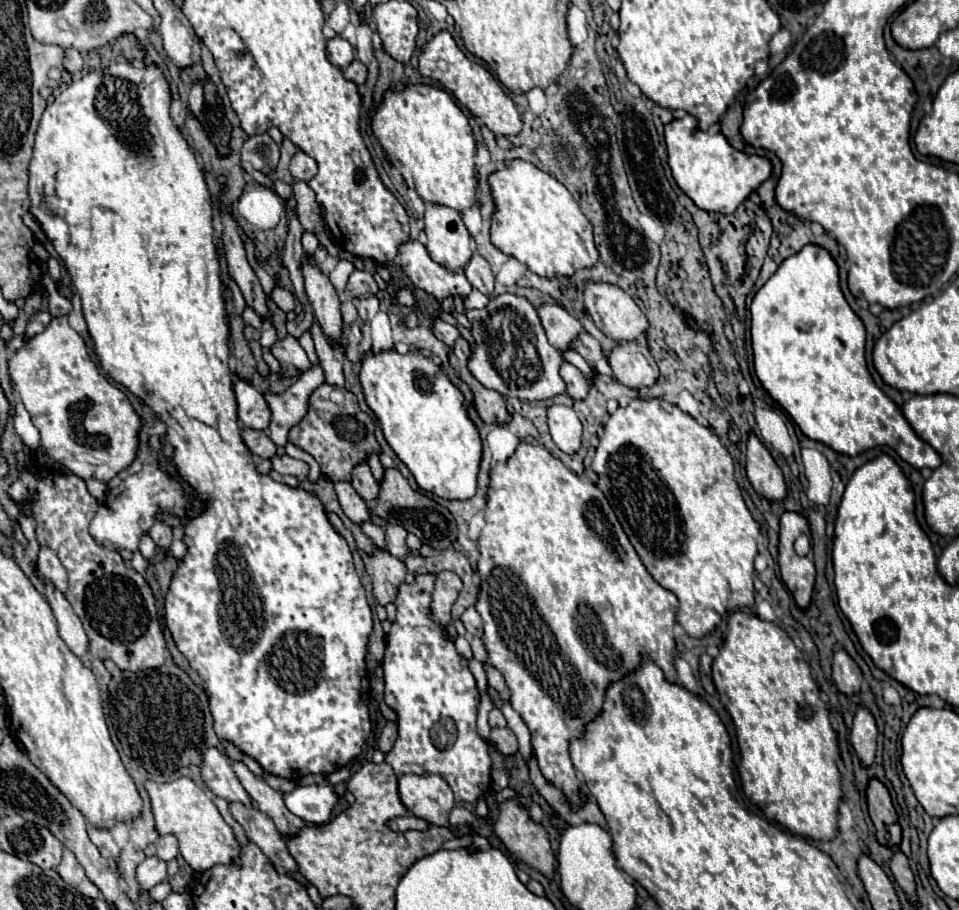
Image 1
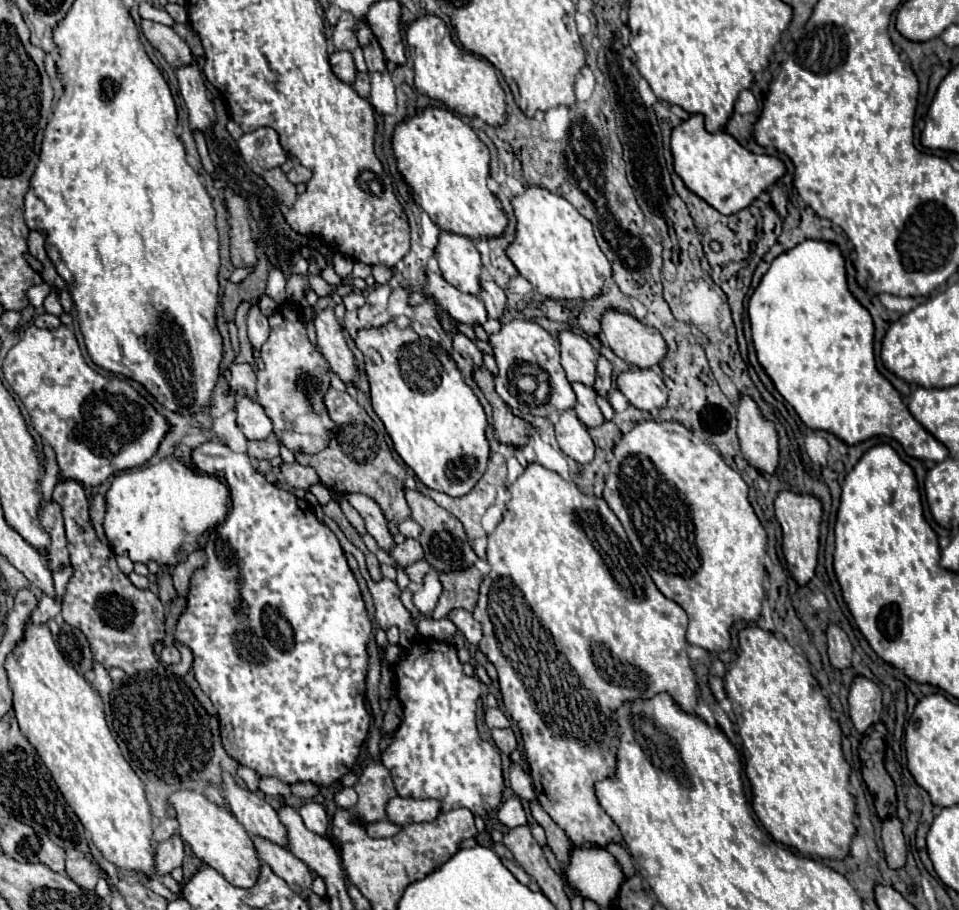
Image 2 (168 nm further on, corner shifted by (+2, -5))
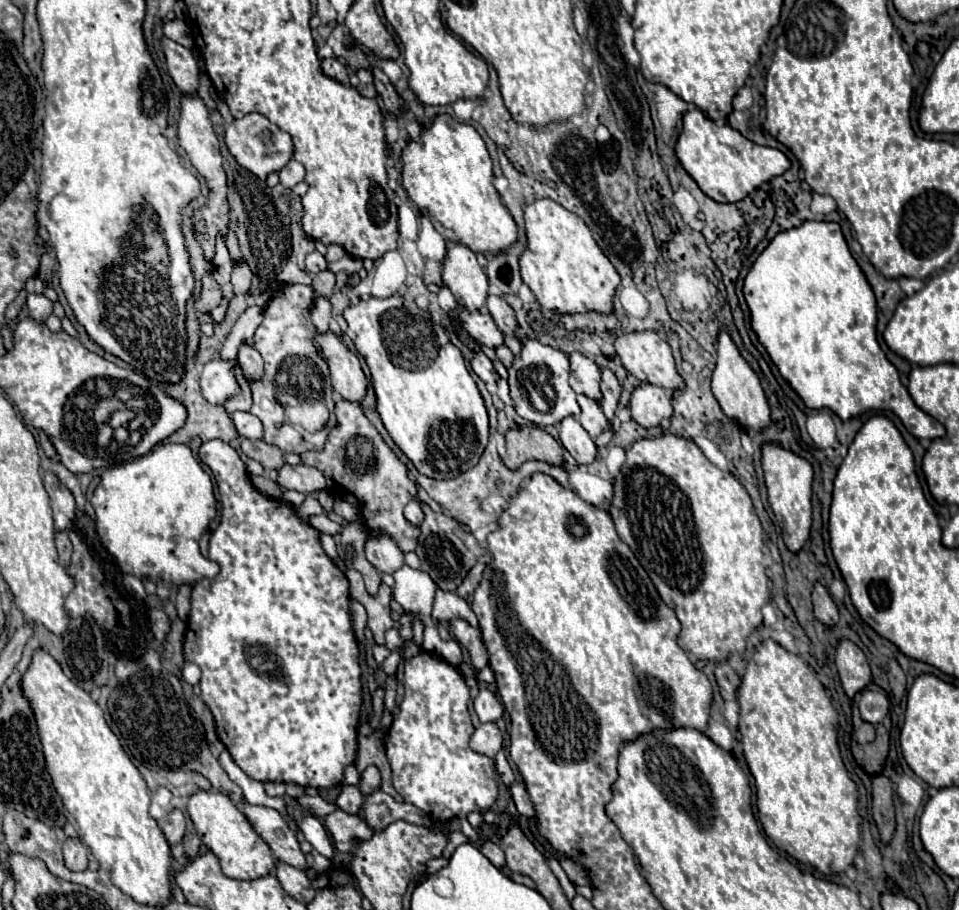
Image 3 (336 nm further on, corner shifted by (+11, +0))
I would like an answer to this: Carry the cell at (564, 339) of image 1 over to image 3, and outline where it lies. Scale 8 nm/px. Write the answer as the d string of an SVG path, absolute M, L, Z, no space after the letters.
M571 353L569 361L571 361L569 383L571 383L573 391L579 395L587 395L593 401L599 401L601 399L601 389L599 389L601 371L599 371L599 367L581 353Z

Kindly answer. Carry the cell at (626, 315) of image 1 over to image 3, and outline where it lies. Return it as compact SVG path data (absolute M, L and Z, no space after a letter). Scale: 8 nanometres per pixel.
M641 331L641 333L623 335L623 337L619 337L615 341L615 349L617 349L617 355L623 361L625 369L631 375L635 375L641 383L653 383L657 387L671 389L671 391L685 389L685 381L677 373L675 359L671 355L671 347L669 347L669 343L659 333L655 333L655 331Z

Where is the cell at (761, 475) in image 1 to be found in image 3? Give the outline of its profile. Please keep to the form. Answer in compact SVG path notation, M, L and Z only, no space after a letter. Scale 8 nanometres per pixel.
M723 327L721 333L719 333L719 341L717 341L717 367L713 371L711 389L713 389L713 395L719 401L721 409L725 411L725 415L735 419L739 425L743 425L747 429L749 427L765 429L769 425L769 421L771 421L769 419L769 405L767 405L763 387L759 383L759 377L751 369L751 365L743 359L743 355L739 353L739 349L733 343L727 327Z

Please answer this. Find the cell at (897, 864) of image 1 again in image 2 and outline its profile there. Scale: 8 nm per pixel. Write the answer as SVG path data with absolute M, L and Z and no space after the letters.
M892 818L882 824L882 844L884 856L892 870L898 870L906 864L906 844L902 836L902 824L898 818Z

